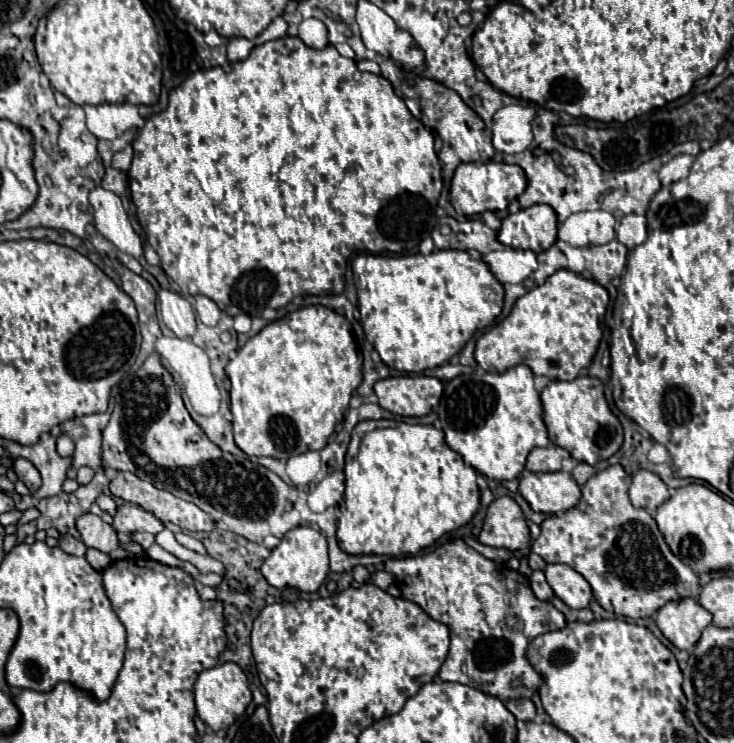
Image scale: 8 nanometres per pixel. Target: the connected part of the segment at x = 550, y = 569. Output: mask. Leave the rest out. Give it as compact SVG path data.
M547 564L545 576L555 596L561 598L569 608L587 608L593 592L589 582L565 564Z

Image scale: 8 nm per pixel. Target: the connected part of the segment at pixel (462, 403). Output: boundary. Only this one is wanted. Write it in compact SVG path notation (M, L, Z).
M515 366L501 374L457 376L445 382L445 392L437 406L445 442L459 452L467 466L491 480L513 480L523 468L527 454L537 446L549 446L543 422L543 406L533 386L529 366Z

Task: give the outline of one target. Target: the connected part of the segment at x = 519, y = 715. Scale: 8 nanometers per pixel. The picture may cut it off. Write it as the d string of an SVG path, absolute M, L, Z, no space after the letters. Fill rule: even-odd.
M521 698L521 700L509 700L507 704L507 710L517 718L517 720L535 720L535 704L533 700L527 700L527 698Z

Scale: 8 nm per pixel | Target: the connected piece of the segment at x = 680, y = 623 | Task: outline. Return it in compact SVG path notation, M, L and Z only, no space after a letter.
M693 598L667 602L657 614L657 626L663 636L679 650L691 650L705 626L711 624L711 614Z

